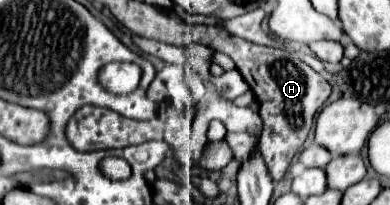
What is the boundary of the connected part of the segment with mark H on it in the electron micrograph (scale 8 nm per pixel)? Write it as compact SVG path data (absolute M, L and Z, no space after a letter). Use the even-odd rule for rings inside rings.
M195 26L193 38L195 42L201 42L217 52L227 54L235 62L237 70L241 72L249 88L253 90L263 120L263 130L259 140L261 156L265 160L273 184L277 184L285 176L297 150L307 140L307 134L313 126L315 112L329 98L331 94L329 82L321 74L317 74L311 66L297 60L291 52L253 44L239 36L227 34L219 26Z

